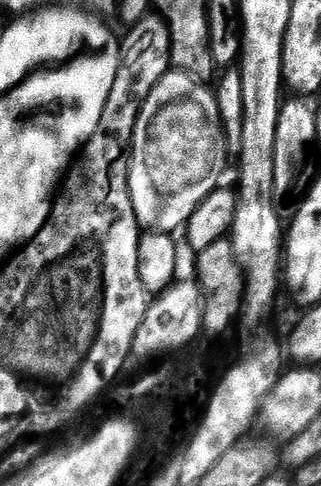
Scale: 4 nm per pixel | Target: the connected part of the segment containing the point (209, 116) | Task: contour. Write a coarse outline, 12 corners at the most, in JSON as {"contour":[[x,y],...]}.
{"contour":[[169,69],[138,113],[136,221],[179,232],[228,167],[216,92]]}

